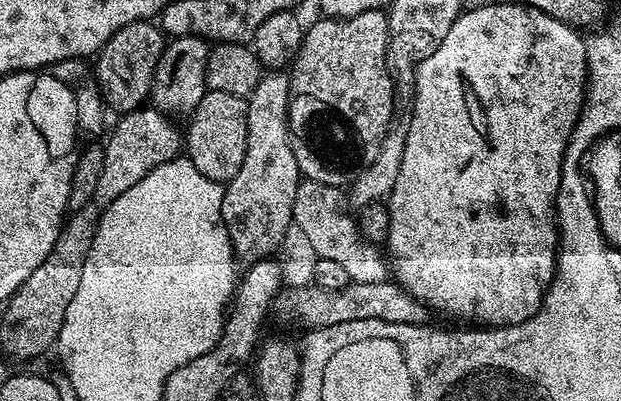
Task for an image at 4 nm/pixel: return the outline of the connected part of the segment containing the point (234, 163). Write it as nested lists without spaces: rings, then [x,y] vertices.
[[[208,90],[203,99],[199,99],[188,121],[189,130],[183,133],[187,159],[200,173],[207,175],[207,179],[228,183],[235,171],[239,171],[247,147],[246,98],[227,94],[223,90]]]

